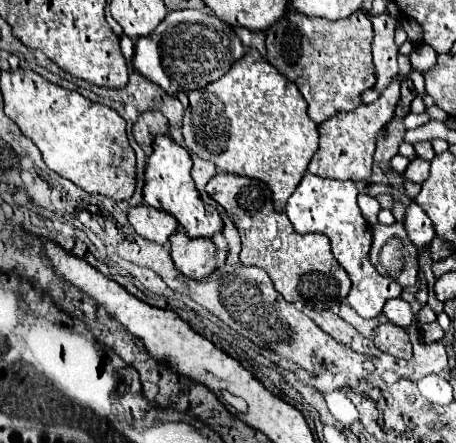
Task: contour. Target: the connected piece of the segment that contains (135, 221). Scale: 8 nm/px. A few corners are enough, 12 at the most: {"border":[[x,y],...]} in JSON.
{"border":[[132,207],[128,221],[138,235],[168,245],[178,223],[170,213]]}

